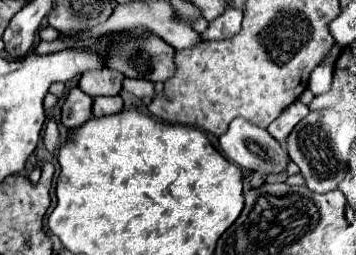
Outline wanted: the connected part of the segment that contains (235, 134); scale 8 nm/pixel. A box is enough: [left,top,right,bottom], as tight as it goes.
[219,117,289,175]

